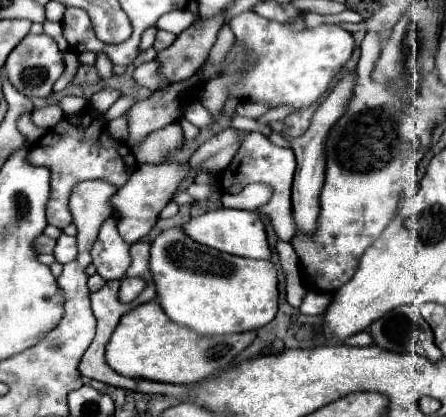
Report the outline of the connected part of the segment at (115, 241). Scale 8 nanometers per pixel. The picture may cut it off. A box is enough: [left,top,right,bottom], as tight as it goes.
[92,217,130,281]

